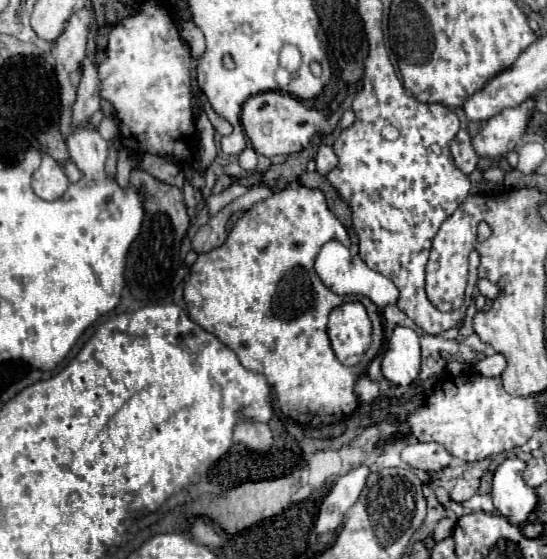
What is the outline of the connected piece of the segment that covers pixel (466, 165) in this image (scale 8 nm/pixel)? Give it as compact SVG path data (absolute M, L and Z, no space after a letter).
M460 129L458 135L452 139L452 157L456 161L456 167L464 173L472 173L480 161L480 155L472 147L472 135L466 129Z

